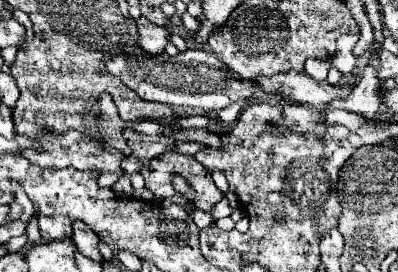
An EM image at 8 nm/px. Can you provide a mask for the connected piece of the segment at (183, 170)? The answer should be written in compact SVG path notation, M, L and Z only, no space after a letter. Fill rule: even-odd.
M166 151L164 155L148 161L138 173L144 177L146 187L158 197L178 195L174 191L172 177L180 175L194 189L192 203L202 211L210 211L224 197L224 193L214 185L210 172L190 155Z

